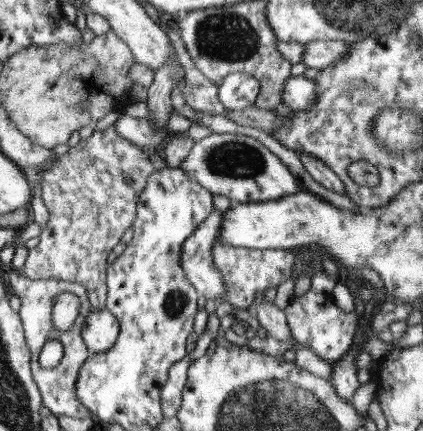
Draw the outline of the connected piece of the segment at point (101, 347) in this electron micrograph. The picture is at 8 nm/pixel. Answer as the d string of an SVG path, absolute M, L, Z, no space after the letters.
M104 307L92 309L86 316L81 336L85 341L90 354L104 353L110 349L119 334L119 325L116 316Z

